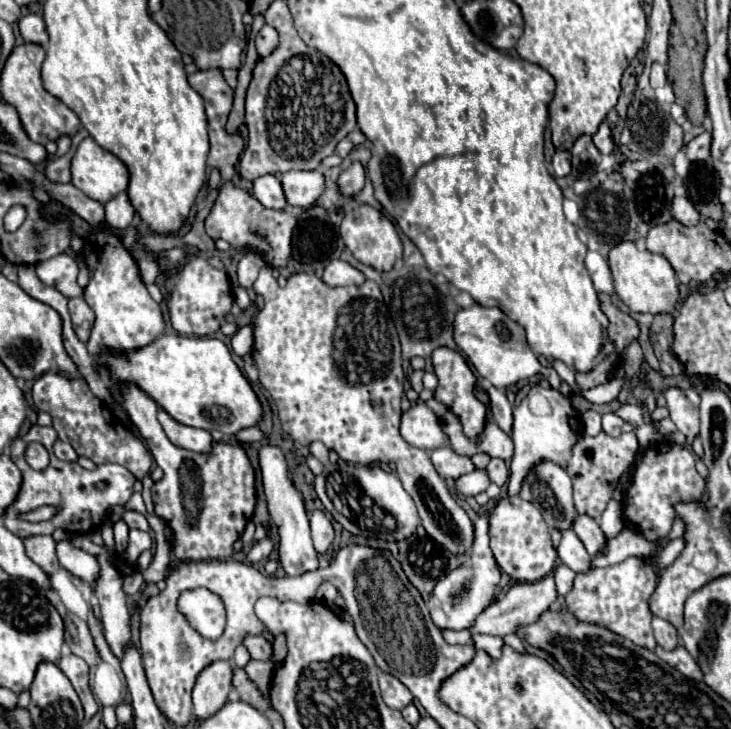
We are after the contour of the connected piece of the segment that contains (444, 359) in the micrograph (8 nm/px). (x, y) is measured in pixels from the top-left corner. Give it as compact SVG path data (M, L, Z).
M438 347L432 353L432 363L434 363L434 373L438 377L438 387L434 389L434 397L444 403L462 423L462 431L470 441L480 441L482 431L484 431L484 417L486 417L486 407L474 397L474 383L476 377L470 371L468 363L464 361L464 357L458 351L452 351L448 347Z

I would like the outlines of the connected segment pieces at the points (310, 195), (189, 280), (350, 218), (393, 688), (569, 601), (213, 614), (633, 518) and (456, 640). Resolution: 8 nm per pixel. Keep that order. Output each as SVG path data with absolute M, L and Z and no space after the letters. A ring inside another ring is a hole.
M286 171L280 181L288 205L304 209L312 207L324 191L324 175L320 171Z
M190 257L184 267L180 267L176 273L172 273L166 279L166 287L170 289L168 309L170 309L172 327L182 335L204 337L220 329L224 315L230 311L234 301L226 271L212 267L208 261L200 257Z
M356 205L344 215L344 221L340 225L340 237L344 239L344 245L360 263L376 271L390 271L394 263L402 259L402 241L396 233L396 227L386 215L382 215L370 205Z
M384 671L378 673L378 681L380 681L380 691L382 691L382 699L388 707L392 709L402 709L408 703L412 703L412 693L408 691L408 687L404 683L400 683L394 675L388 675Z
M628 557L618 565L592 569L588 573L578 573L572 591L564 597L566 601L564 611L576 615L576 619L580 619L582 623L606 627L616 635L624 635L638 647L654 651L656 641L650 627L652 613L648 609L648 597L652 595L656 581L658 579L652 571L652 565L646 565L638 557Z
M202 587L184 591L178 599L178 607L200 635L208 639L216 639L222 635L226 613L218 595Z
M660 443L658 447L650 447L648 451L644 451L636 471L634 471L634 495L626 495L626 505L624 505L624 513L628 517L628 521L648 539L658 539L660 535L668 535L672 529L672 521L674 521L674 503L676 501L698 501L700 493L704 491L704 479L698 475L698 471L694 469L694 455L676 443Z
M442 629L442 637L444 637L444 641L450 643L450 645L468 645L468 643L472 643L468 629L462 629L462 631Z

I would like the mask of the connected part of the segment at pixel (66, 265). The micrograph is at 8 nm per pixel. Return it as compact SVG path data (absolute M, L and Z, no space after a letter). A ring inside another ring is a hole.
M56 255L48 261L36 263L36 275L44 285L56 287L64 297L73 298L82 295L82 289L76 283L78 277L78 263L74 257Z

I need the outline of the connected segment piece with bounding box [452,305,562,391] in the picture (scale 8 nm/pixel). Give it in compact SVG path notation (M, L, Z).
M472 305L468 309L460 309L456 311L456 319L454 319L454 341L460 347L460 351L470 359L470 363L476 367L476 371L488 379L494 387L508 387L514 385L520 379L528 379L536 373L542 373L544 379L550 383L552 389L560 389L562 379L558 377L558 373L554 369L550 369L550 375L546 377L546 367L542 367L538 363L538 357L534 355L534 351L530 349L530 345L526 343L526 335L524 335L524 327L520 327L518 323L514 323L512 319L508 319L508 315L504 315L498 307L482 307L482 305Z

